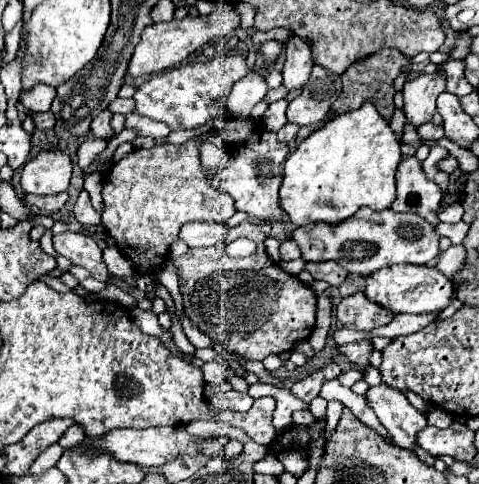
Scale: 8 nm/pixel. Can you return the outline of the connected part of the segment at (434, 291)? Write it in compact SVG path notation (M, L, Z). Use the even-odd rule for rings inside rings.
M397 264L397 266L387 266L371 276L367 276L367 286L365 294L371 302L391 310L393 314L427 314L427 312L441 312L449 304L455 302L455 290L449 278L445 278L437 268L429 266L407 266L407 264Z

